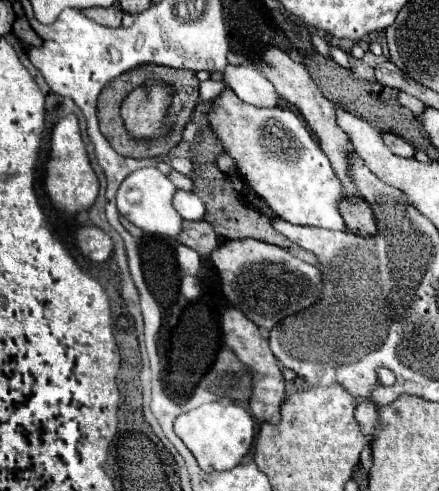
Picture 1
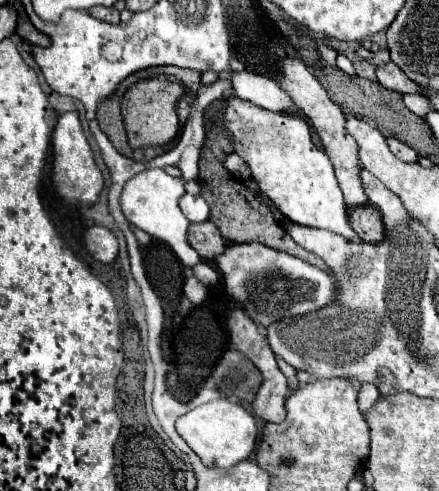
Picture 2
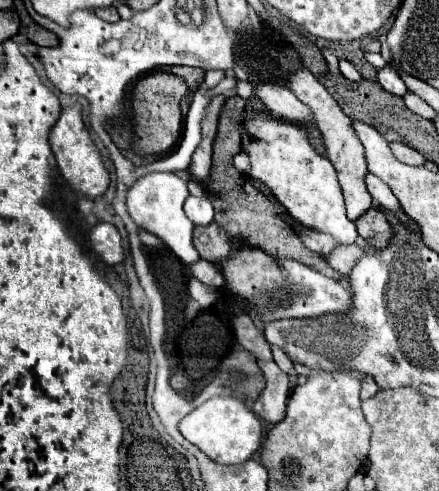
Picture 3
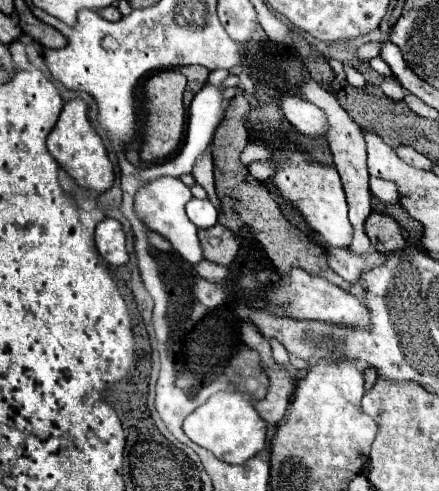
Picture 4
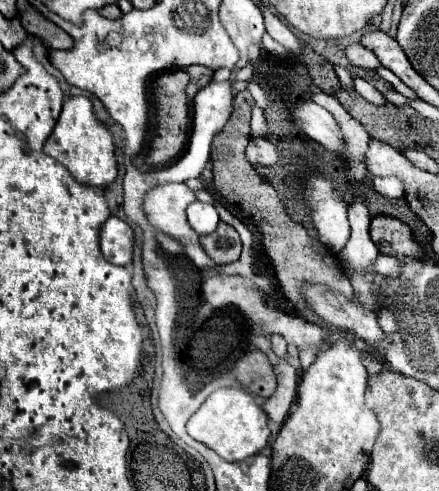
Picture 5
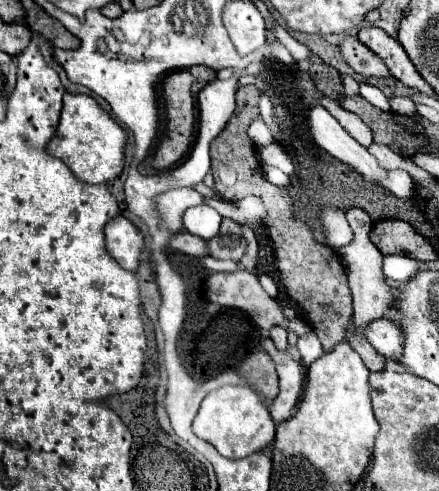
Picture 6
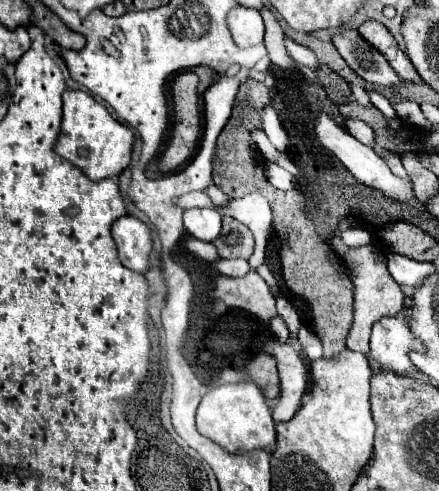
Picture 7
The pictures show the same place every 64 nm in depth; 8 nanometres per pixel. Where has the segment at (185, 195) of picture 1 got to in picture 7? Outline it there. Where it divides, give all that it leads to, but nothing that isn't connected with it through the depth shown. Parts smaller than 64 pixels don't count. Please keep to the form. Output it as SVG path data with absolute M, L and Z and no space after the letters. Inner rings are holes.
M192 208L184 212L184 228L202 242L214 242L222 230L222 216L212 208Z

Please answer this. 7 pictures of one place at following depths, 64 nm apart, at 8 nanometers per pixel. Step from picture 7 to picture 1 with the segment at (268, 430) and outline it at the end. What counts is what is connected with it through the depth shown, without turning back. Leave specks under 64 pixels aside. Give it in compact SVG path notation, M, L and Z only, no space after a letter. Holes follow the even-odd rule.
M222 402L202 404L200 408L180 414L174 422L174 430L180 436L180 440L188 446L188 450L196 456L204 472L234 468L248 454L254 442L254 420L238 404L222 404Z

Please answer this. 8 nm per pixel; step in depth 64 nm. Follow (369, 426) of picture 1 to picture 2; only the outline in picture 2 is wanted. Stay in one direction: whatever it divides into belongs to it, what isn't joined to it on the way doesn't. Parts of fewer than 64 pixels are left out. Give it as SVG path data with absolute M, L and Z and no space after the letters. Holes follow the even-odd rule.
M362 384L360 386L360 394L358 394L358 406L362 412L368 412L372 408L372 404L378 400L380 392L374 384Z

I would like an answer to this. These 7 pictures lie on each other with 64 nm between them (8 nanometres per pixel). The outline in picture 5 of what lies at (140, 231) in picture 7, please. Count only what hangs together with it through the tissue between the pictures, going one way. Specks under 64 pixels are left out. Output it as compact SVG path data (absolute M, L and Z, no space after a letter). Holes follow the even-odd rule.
M110 216L100 228L100 248L106 260L118 266L132 264L134 232L118 216Z

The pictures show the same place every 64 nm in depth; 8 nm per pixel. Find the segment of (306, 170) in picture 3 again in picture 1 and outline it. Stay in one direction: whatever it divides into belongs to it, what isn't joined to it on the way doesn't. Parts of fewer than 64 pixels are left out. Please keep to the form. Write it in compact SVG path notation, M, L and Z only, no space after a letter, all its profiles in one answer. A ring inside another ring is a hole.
M226 88L208 114L212 130L226 146L226 152L238 162L240 172L252 190L286 222L316 226L328 230L348 230L338 204L342 186L330 166L330 160L312 140L304 120L290 108L258 108L242 102Z

